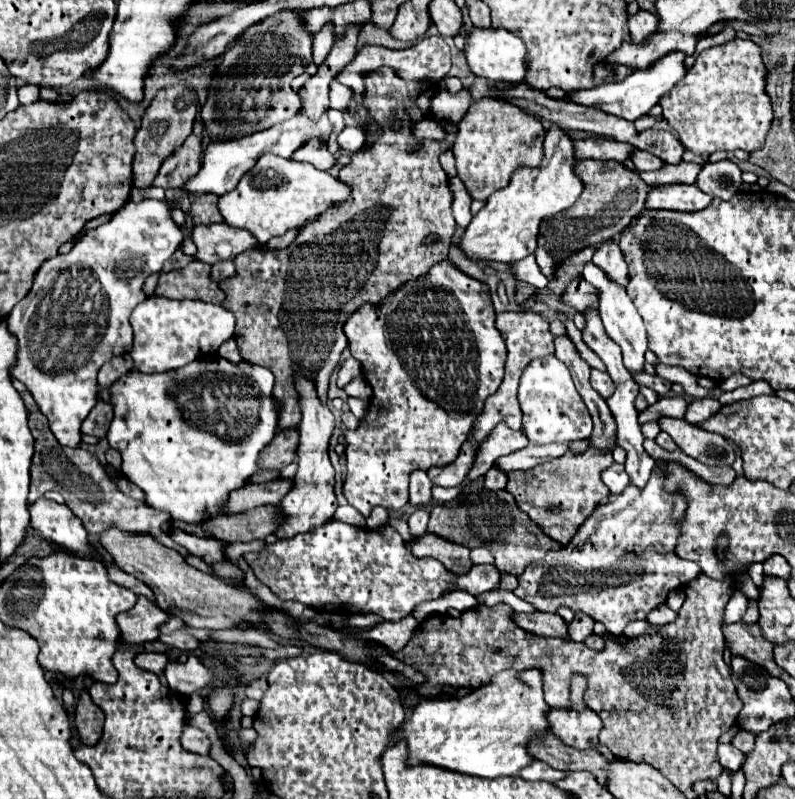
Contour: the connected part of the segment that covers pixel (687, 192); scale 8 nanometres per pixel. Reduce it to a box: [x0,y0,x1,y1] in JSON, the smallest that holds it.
[645,184,711,212]

